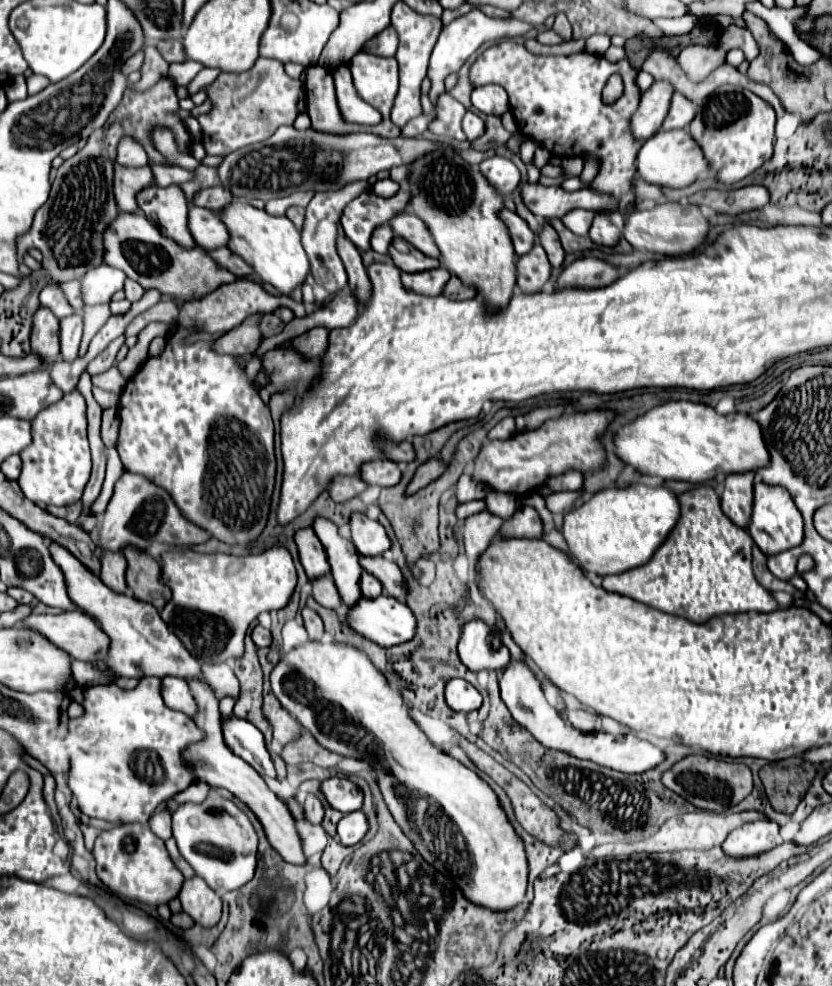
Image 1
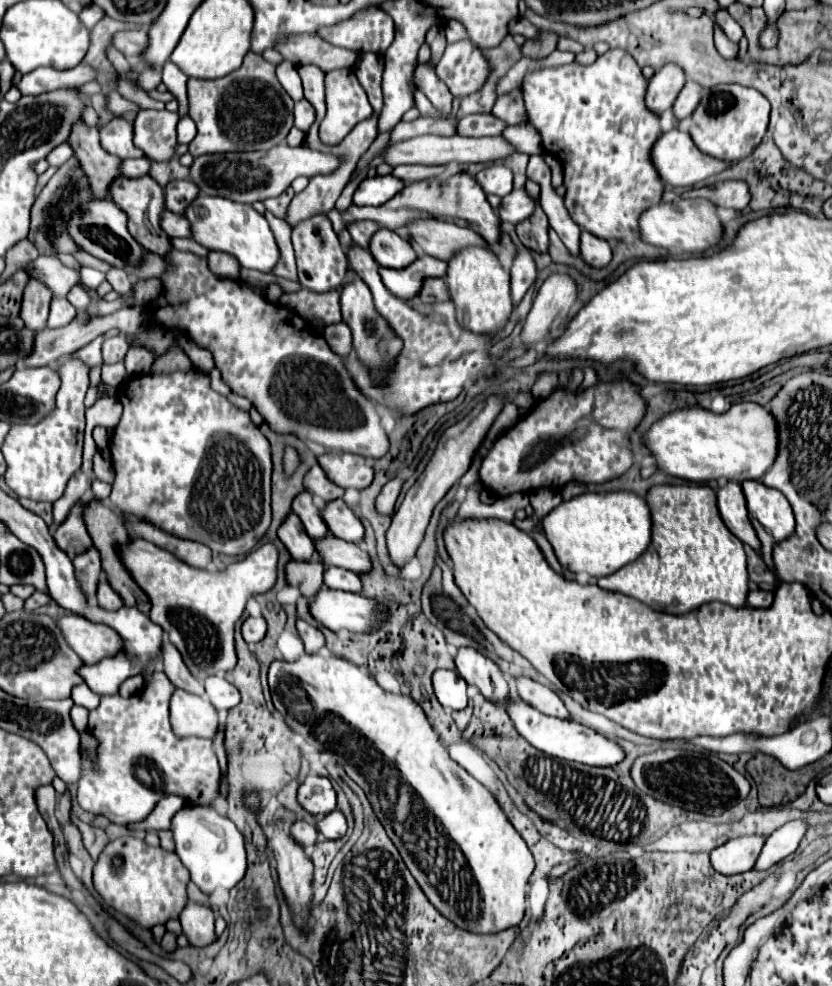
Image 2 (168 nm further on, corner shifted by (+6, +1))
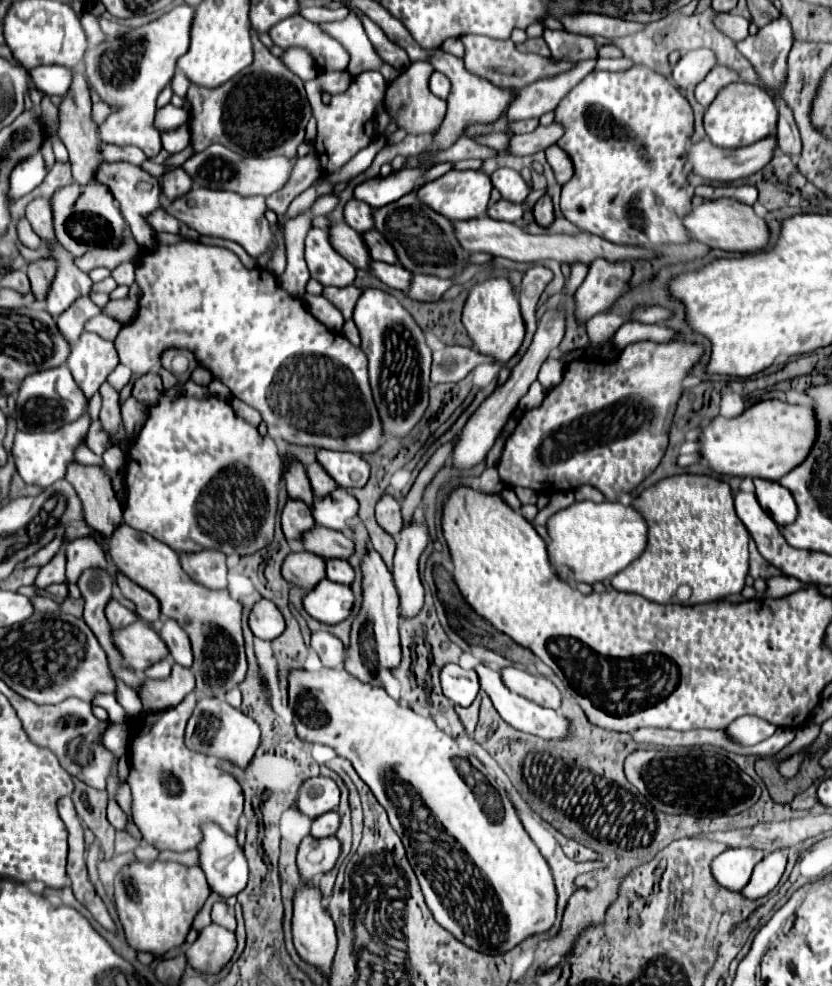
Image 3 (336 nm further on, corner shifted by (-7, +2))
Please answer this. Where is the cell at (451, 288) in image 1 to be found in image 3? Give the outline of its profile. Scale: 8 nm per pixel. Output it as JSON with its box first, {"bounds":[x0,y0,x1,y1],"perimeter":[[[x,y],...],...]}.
{"bounds":[409,274,453,302],"perimeter":[[[417,274],[413,276],[413,288],[409,288],[409,296],[413,300],[421,302],[437,302],[443,298],[443,294],[453,286],[453,280],[437,278],[437,276],[425,276]]]}

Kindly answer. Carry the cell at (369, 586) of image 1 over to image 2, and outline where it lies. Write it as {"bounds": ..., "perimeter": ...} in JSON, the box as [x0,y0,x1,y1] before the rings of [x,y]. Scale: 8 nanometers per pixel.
{"bounds":[324,567,360,593],"perimeter":[[[328,567],[324,571],[324,585],[330,589],[340,589],[340,591],[350,591],[350,593],[360,593],[360,577],[348,569],[340,567]]]}

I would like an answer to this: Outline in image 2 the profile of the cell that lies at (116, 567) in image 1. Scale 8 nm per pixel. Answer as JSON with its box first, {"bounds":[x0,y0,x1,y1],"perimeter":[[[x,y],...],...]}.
{"bounds":[98,573,124,609],"perimeter":[[[104,573],[100,577],[100,585],[98,585],[98,605],[104,607],[104,609],[120,609],[124,605],[120,595],[108,585]]]}

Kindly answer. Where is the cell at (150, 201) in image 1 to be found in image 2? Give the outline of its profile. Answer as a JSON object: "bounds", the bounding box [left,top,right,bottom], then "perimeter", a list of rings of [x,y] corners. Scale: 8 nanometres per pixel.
{"bounds":[110,175,172,255],"perimeter":[[[124,175],[116,177],[116,181],[112,181],[110,185],[110,199],[120,205],[120,209],[124,209],[128,217],[128,231],[148,253],[166,255],[172,249],[168,235],[160,227],[160,215],[164,211],[164,189],[150,175],[142,175],[136,179],[128,179]]]}

